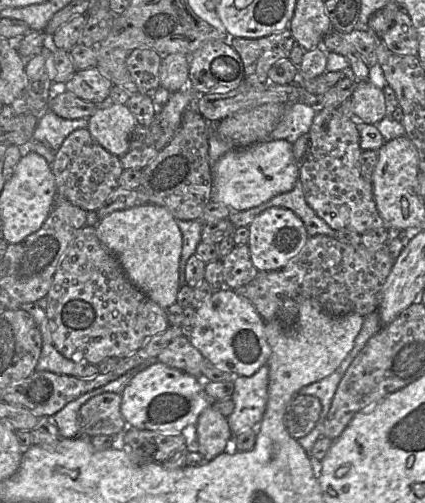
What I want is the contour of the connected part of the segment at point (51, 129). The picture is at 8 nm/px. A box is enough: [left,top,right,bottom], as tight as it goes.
[33,108,88,152]

